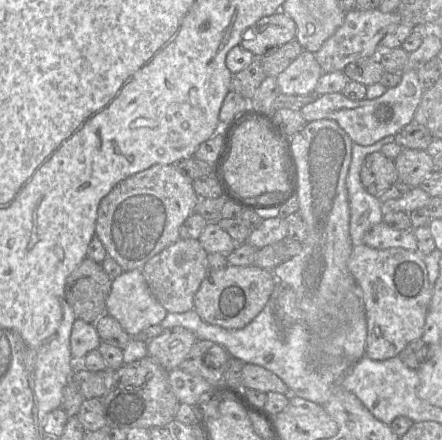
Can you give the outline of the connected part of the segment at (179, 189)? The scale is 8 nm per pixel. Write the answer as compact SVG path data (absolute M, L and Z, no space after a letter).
M156 164L121 181L101 200L95 234L104 245L107 257L117 262L123 272L141 270L153 256L180 239L180 227L191 214L196 212L200 199L193 189L192 181L175 165Z

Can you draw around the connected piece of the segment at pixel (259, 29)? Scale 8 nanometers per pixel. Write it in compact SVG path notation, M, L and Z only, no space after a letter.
M282 11L262 17L241 35L239 45L255 57L295 40L294 21Z

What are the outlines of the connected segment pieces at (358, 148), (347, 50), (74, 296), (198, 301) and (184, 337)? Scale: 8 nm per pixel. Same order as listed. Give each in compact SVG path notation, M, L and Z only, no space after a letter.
M386 136L368 146L353 142L346 186L350 208L350 237L354 246L363 244L364 235L373 226L382 223L384 216L379 198L369 194L361 183L361 165L368 154L379 151L383 145L394 141L394 136Z
M378 8L372 10L353 9L345 13L343 24L315 52L315 57L323 73L343 71L350 63L371 57L380 52L380 41L392 26L401 23L401 16L396 12L383 13Z
M85 258L68 276L65 299L77 319L94 324L107 314L106 301L112 279L101 263Z
M256 265L209 270L194 296L194 310L207 323L226 329L249 324L274 297L279 282L271 271Z
M173 327L147 342L148 356L159 363L166 371L179 367L198 339L188 329Z

